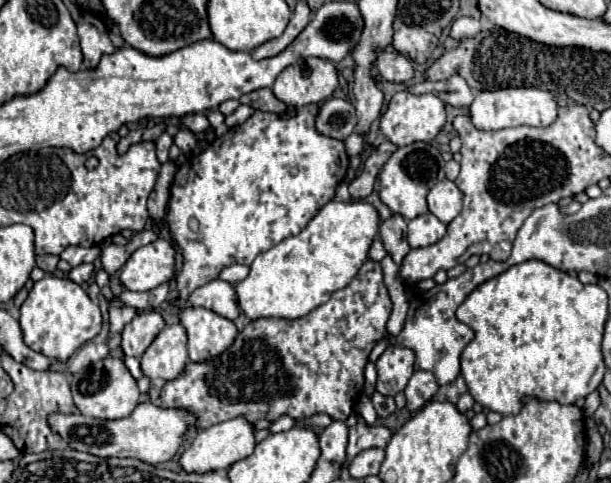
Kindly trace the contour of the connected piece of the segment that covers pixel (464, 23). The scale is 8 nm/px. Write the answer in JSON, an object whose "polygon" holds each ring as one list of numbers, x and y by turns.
{"polygon":[[457,18,453,22,453,26,451,26,451,36,457,38,457,40,463,40,463,38,475,36,479,30,481,30,479,20,473,20,473,18]]}

